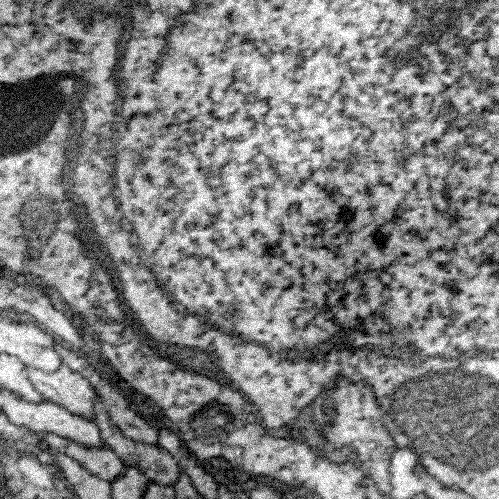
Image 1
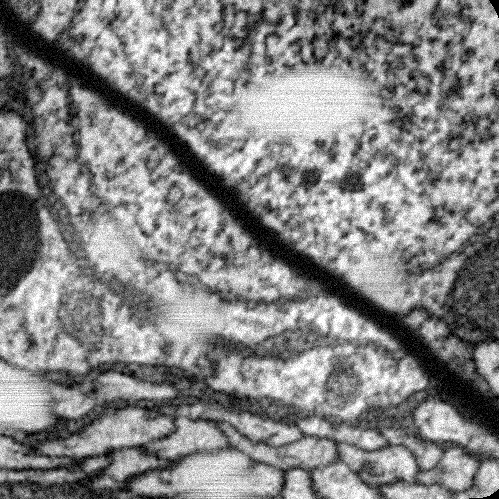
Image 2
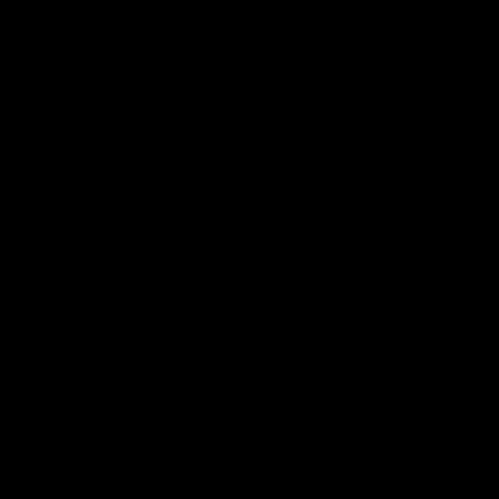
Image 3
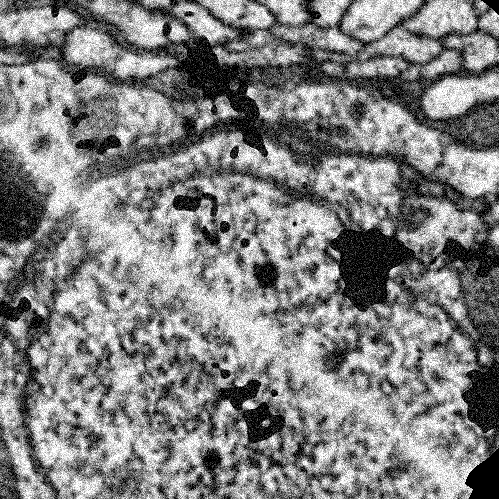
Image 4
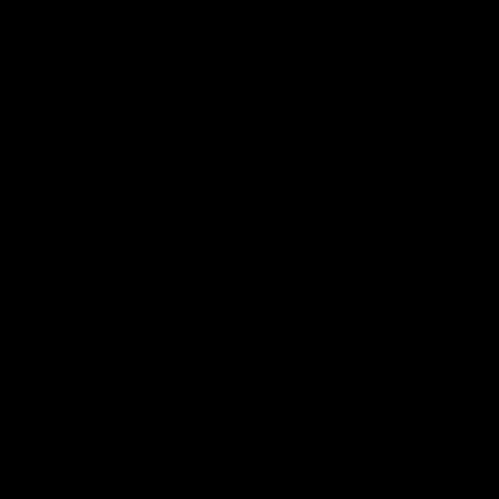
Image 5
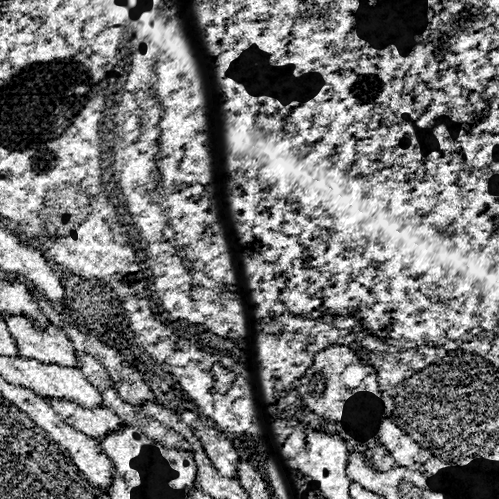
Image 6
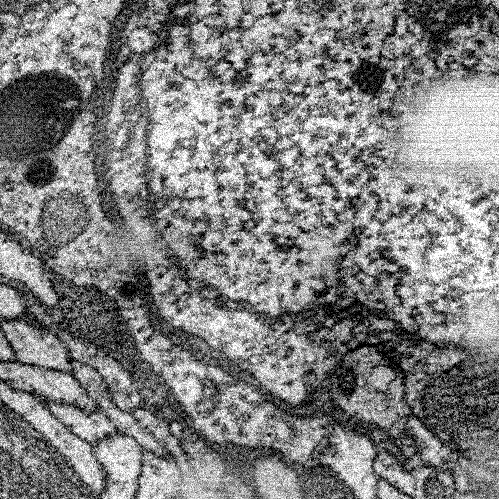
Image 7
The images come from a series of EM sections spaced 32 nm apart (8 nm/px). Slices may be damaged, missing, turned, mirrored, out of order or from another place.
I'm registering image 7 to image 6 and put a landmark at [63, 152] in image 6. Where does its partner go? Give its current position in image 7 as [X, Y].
[58, 163]

